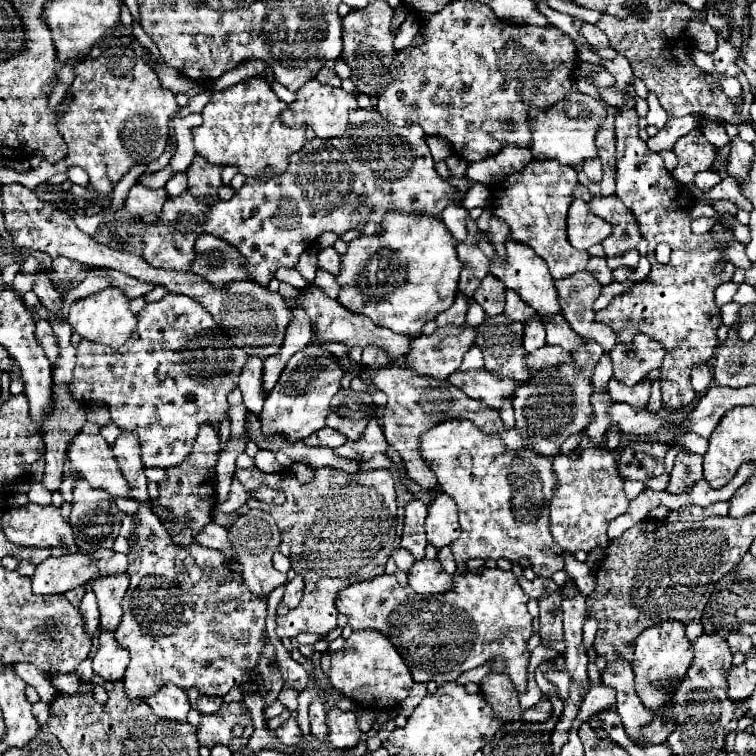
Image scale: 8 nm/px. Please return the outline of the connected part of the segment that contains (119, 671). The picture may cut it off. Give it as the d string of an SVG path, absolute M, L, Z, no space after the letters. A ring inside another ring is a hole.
M99 629L99 649L93 657L93 671L105 681L121 681L129 665L129 651L119 645L115 631Z

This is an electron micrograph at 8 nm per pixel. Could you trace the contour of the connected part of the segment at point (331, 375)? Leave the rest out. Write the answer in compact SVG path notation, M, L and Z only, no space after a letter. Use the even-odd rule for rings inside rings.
M309 343L307 347L303 347L297 355L289 359L277 385L265 399L265 407L261 411L263 433L283 433L291 439L305 439L317 429L325 427L325 419L331 411L329 403L341 389L343 375L345 367L321 343Z

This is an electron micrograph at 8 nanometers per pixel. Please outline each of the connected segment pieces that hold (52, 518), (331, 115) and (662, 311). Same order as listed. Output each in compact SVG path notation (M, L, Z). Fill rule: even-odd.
M27 503L5 511L3 531L11 543L29 547L61 547L75 543L73 525L63 519L61 507Z
M307 81L299 91L297 91L297 101L283 111L281 119L285 125L289 127L301 127L303 123L313 127L315 135L321 139L329 139L329 137L343 137L347 127L349 127L349 113L359 109L357 97L341 87L331 87L331 85L323 85L317 81Z
M631 97L625 105L621 105L621 115L617 117L617 127L615 127L615 135L617 135L617 191L615 195L625 203L625 207L629 207L635 217L637 223L641 227L641 235L649 241L649 261L651 261L651 281L643 281L633 285L633 289L629 289L623 295L617 295L609 307L605 307L603 311L595 313L595 319L601 323L607 323L615 333L617 333L617 341L623 343L631 343L631 339L637 333L645 333L651 339L657 339L659 343L663 343L665 347L665 359L661 365L661 383L663 383L663 403L665 409L673 411L679 407L685 407L689 403L695 401L695 391L691 387L691 367L695 363L707 363L713 355L713 349L719 345L717 341L717 327L721 325L721 311L713 301L713 289L725 281L731 279L733 275L733 265L725 263L721 273L715 273L713 269L717 267L717 261L721 259L721 249L717 247L715 239L711 237L695 237L689 229L691 217L689 217L689 207L695 205L693 197L689 195L689 189L681 183L677 183L665 169L663 159L659 153L651 151L647 147L647 143L643 143L637 135L639 127L637 127L637 113L635 113L635 99ZM657 243L667 243L671 247L671 261L661 265L655 259L653 247L657 247Z

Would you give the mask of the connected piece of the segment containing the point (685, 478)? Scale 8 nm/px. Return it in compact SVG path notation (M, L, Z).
M681 449L675 457L675 467L671 471L667 491L685 491L689 483L695 483L701 477L703 477L703 457L693 451Z

